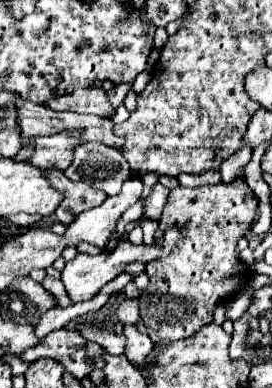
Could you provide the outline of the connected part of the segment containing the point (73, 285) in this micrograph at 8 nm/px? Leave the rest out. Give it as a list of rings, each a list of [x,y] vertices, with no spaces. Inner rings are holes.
[[[171,226],[169,230],[165,230],[163,240],[161,242],[153,242],[151,246],[147,244],[133,244],[131,240],[119,240],[119,244],[111,250],[111,252],[101,252],[97,256],[89,256],[89,254],[77,254],[73,260],[69,260],[61,272],[61,282],[65,284],[65,290],[71,298],[71,302],[83,302],[83,300],[91,300],[109,280],[113,280],[117,274],[121,274],[125,270],[125,264],[133,262],[133,260],[141,260],[143,264],[161,258],[163,254],[169,254],[171,248],[179,242],[179,238],[183,238],[185,230],[179,226]]]

